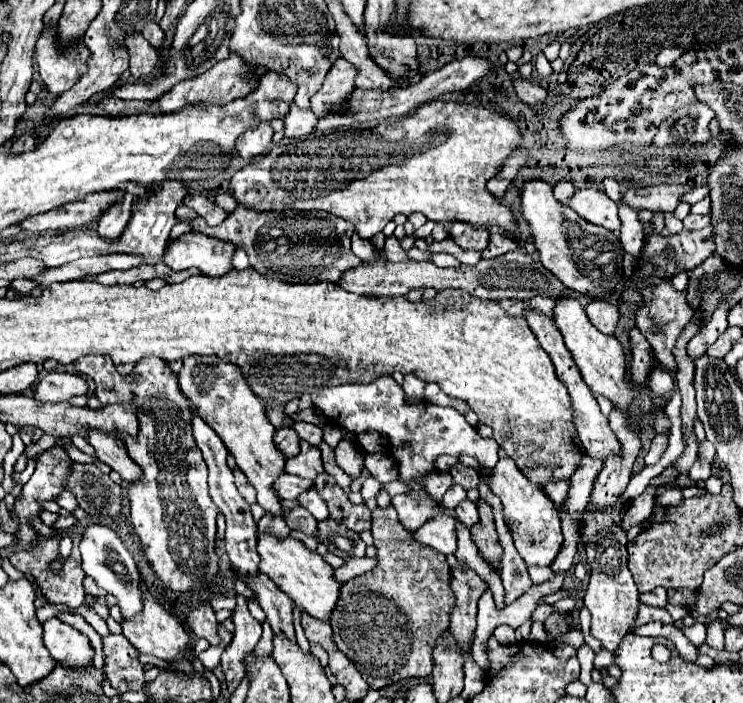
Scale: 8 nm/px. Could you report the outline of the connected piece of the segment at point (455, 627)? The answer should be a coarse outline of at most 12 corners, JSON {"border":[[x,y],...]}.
{"border":[[463,561],[451,569],[449,629],[467,653],[489,585]]}

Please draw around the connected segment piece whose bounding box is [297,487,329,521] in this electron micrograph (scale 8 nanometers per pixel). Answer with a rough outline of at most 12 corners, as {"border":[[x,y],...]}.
{"border":[[315,487],[297,499],[317,521],[329,517],[325,501]]}

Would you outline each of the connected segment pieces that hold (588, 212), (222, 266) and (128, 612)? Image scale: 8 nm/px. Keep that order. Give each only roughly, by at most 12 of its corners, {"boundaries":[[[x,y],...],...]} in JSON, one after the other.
{"boundaries":[[[577,189],[567,205],[585,221],[617,231],[617,203],[599,189]],[[193,231],[165,247],[173,271],[197,267],[221,277],[235,245]],[[87,525],[83,571],[117,597],[131,619],[141,611],[139,571],[119,535]]]}

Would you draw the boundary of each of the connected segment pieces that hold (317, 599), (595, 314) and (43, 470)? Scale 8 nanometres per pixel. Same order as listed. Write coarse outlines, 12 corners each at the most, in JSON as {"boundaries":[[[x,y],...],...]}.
{"boundaries":[[[259,533],[259,571],[315,619],[339,599],[333,567],[301,541]],[[593,299],[585,305],[593,327],[613,335],[619,321],[613,303]],[[51,447],[37,457],[35,473],[15,501],[19,545],[37,541],[29,517],[39,501],[55,501],[69,475],[69,457]]]}

